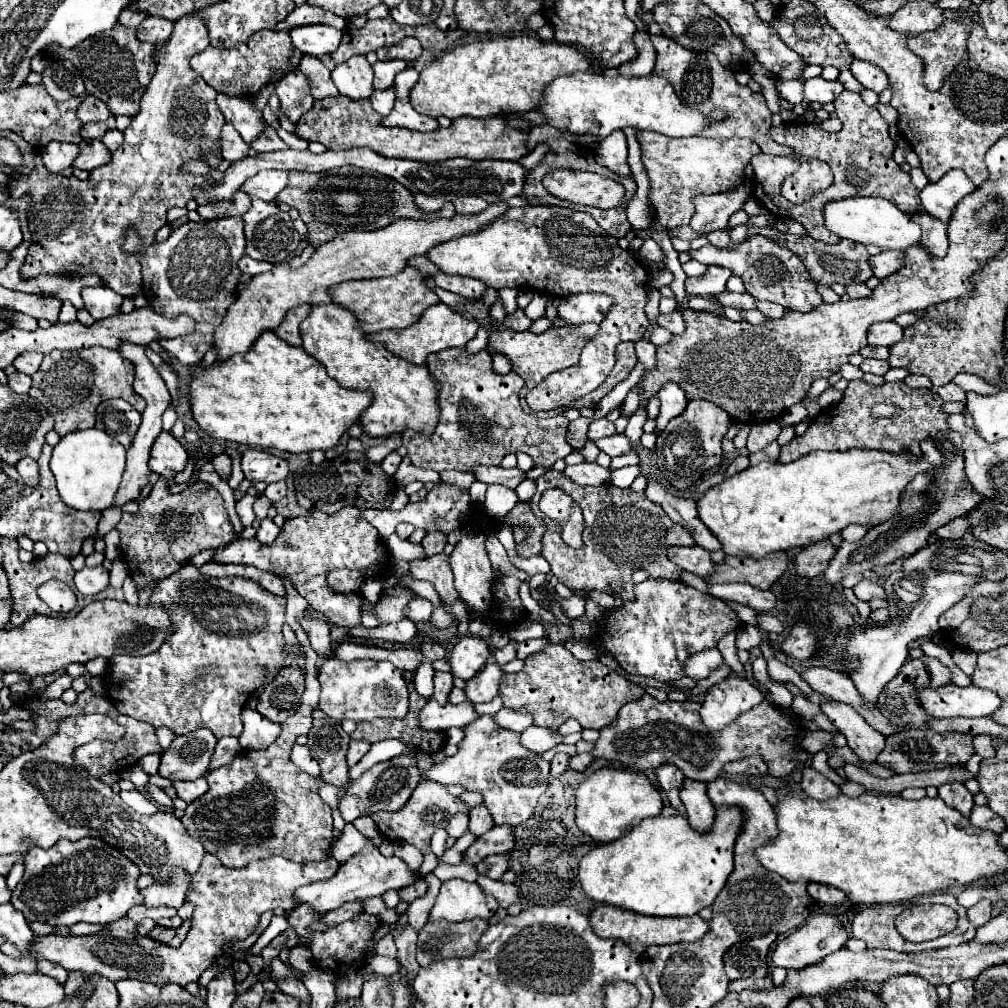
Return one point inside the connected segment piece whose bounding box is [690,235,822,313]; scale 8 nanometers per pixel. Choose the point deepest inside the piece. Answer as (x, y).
(770, 272)

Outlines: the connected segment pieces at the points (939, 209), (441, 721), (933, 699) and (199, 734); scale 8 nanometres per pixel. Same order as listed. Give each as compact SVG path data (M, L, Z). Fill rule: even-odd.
M954 169L946 175L946 179L940 179L938 183L928 183L920 191L920 201L928 215L948 223L956 203L974 189L976 187L972 185L972 181L962 171Z
M430 699L418 713L418 721L420 721L422 729L440 731L440 733L444 733L450 727L466 727L476 717L478 715L474 713L474 707L470 701L466 701L462 705L446 703L442 707L442 705L434 703L434 699Z
M944 685L938 689L926 689L918 693L924 709L936 719L952 717L990 717L1000 705L1002 699L992 691L970 687Z
M196 729L188 735L174 737L172 745L162 753L158 773L172 781L194 781L208 773L216 737L210 729Z

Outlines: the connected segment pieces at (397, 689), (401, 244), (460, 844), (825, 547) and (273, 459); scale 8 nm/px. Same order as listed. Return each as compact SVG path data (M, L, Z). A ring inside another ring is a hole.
M326 657L318 681L322 685L320 693L320 709L336 719L352 719L352 721L368 721L374 717L404 717L408 713L408 689L402 679L402 671L396 669L390 661L340 661L336 657Z
M506 201L490 203L484 211L474 215L454 215L452 219L396 219L388 227L376 231L346 231L332 241L316 247L312 257L298 269L292 269L288 263L276 263L272 271L254 275L246 289L240 291L238 299L228 307L224 321L214 331L214 349L218 353L218 363L226 361L236 353L246 353L254 345L254 341L264 331L274 331L282 321L288 309L300 303L322 305L330 303L330 287L350 281L350 279L370 279L370 277L386 277L400 273L410 257L426 255L438 243L448 239L456 239L468 233L476 233L490 225L496 217L500 217L508 209Z
M468 829L450 849L446 849L446 853L444 853L444 857L442 857L442 861L444 863L450 863L450 865L458 865L458 863L462 863L462 853L472 845L476 841L476 835Z
M824 539L822 543L814 543L802 549L796 555L796 573L808 579L820 577L826 571L828 561L834 557L834 553L836 553L836 547L830 543L830 539Z
M248 449L242 455L242 471L248 481L274 483L290 477L288 461L262 449Z

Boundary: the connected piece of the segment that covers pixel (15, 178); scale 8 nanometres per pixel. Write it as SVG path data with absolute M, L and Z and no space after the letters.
M198 11L176 21L172 37L158 51L156 73L140 99L140 111L124 131L124 143L112 151L110 163L90 171L86 181L80 181L74 175L62 177L48 173L40 155L36 157L30 175L10 173L8 193L12 197L28 193L36 199L28 217L32 245L20 269L24 279L66 271L82 275L96 273L122 297L140 295L142 251L126 253L122 249L126 229L134 229L144 247L148 247L154 241L156 231L166 225L166 211L170 207L186 207L192 199L192 187L212 179L210 175L182 175L180 165L186 159L200 157L200 153L206 153L212 169L222 161L218 153L210 151L216 147L222 125L226 123L216 105L218 91L210 89L190 67L190 57L204 51L208 45L208 27Z

